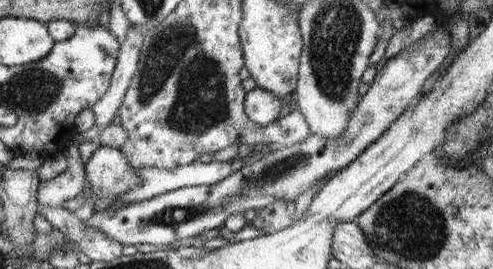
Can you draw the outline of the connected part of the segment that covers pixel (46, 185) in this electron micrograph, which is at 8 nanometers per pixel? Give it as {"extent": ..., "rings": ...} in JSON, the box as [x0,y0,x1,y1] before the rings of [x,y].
{"extent":[38,142,86,207],"rings":[[[76,142],[68,146],[66,156],[69,167],[57,177],[41,181],[38,189],[38,207],[63,207],[64,202],[77,197],[86,185],[84,162],[79,156]]]}

